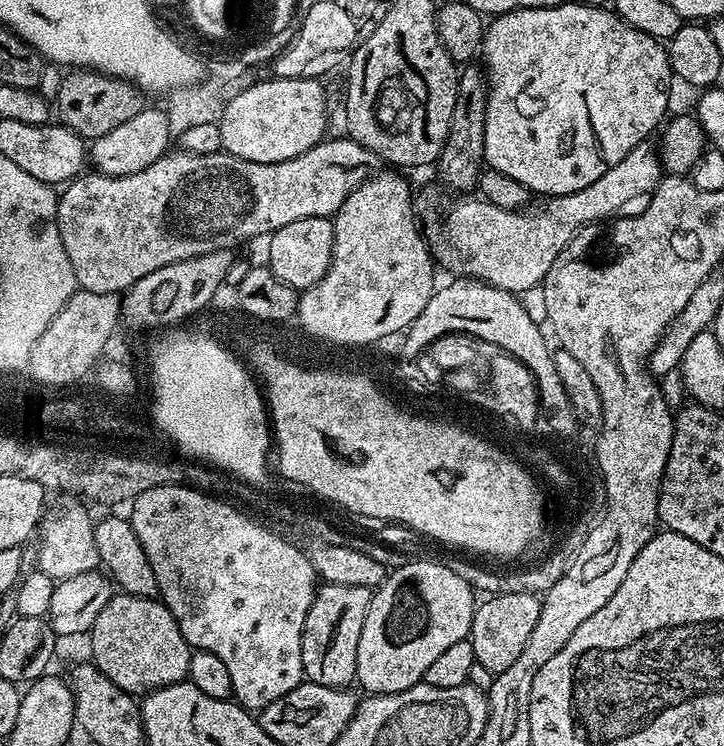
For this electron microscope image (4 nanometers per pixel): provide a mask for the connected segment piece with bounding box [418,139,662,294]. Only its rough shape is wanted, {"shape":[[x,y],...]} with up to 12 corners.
{"shape":[[644,140],[541,208],[428,188],[418,219],[453,277],[525,294],[581,228],[660,184]]}

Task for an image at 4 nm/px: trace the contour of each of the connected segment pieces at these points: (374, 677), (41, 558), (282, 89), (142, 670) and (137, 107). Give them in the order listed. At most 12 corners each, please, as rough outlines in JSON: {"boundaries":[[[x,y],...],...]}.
{"boundaries":[[[409,559],[372,593],[357,685],[421,683],[469,639],[478,596],[439,560]],[[76,498],[47,505],[36,568],[57,582],[101,567],[94,516]],[[260,78],[219,120],[231,156],[273,164],[325,139],[319,79]],[[114,594],[91,663],[137,698],[188,680],[194,650],[159,599]],[[63,73],[59,123],[91,142],[146,107],[128,80]]]}

